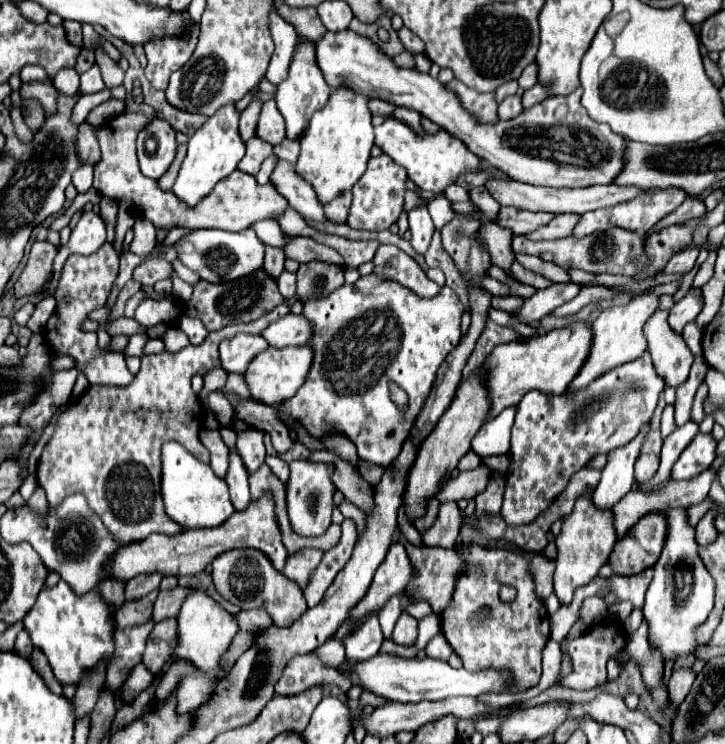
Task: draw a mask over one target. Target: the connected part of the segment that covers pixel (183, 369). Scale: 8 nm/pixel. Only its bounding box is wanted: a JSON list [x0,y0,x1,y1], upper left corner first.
[36,299,288,545]

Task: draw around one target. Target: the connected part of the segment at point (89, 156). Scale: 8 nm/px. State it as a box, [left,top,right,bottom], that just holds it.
[78,123,100,167]

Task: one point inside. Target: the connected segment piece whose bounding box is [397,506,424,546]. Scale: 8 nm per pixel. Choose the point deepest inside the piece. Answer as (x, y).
(411, 533)

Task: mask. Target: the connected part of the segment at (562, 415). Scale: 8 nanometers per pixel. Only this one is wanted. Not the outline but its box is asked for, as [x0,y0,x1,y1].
[500,351,664,525]

